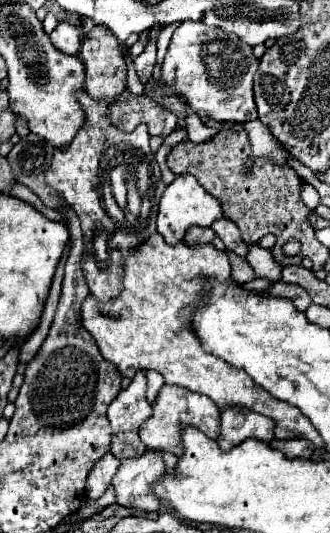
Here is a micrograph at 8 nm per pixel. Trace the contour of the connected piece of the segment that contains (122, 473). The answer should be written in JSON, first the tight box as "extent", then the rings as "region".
{"extent":[111,450,165,512],"region":[[[147,450],[141,458],[121,462],[111,482],[115,486],[117,504],[145,512],[159,510],[161,502],[153,494],[153,484],[161,482],[163,474],[165,474],[165,462],[159,452]]]}

